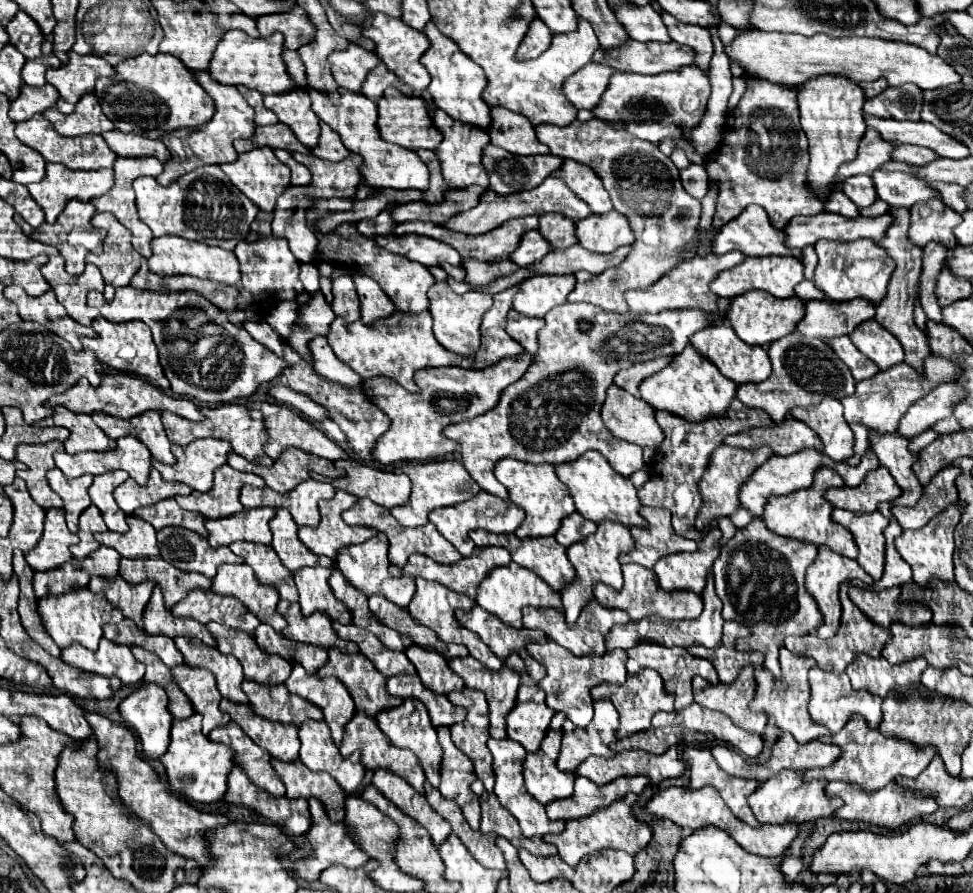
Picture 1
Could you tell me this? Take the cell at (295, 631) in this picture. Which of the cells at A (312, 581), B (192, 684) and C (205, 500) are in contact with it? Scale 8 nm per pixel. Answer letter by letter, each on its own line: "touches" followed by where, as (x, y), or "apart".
A: touches (314, 612)
B: apart
C: apart

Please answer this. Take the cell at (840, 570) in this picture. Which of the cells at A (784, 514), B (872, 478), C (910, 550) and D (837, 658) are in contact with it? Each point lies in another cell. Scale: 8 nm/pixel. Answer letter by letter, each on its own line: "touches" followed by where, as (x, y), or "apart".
A: touches (837, 553)
B: apart
C: apart
D: touches (840, 610)

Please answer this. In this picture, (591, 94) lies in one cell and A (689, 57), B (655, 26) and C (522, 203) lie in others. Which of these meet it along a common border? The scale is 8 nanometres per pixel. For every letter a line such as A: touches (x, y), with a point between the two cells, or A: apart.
A: touches (609, 65)
B: apart
C: apart

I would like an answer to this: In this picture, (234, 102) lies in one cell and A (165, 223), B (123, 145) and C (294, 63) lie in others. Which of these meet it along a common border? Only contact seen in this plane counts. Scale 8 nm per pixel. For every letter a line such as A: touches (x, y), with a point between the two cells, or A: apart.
A: touches (182, 174)
B: touches (170, 155)
C: apart

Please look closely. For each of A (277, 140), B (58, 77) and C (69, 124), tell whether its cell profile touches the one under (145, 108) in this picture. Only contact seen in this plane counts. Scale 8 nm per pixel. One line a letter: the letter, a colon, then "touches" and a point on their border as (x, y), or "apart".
A: apart
B: touches (105, 76)
C: touches (102, 110)

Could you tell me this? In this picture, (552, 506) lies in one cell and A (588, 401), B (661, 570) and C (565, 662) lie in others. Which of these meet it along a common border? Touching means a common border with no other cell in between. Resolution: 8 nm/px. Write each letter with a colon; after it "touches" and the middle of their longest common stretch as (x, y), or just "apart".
A: touches (517, 460)
B: apart
C: apart

